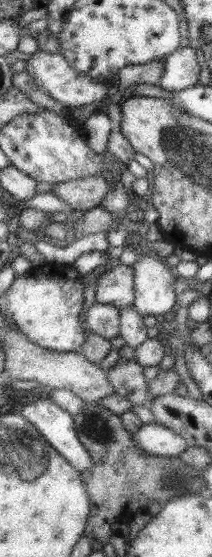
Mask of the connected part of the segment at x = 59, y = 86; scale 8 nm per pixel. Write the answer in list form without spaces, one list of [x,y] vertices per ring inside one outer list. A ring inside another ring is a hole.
[[[37,49],[31,58],[26,61],[25,73],[29,79],[33,79],[40,87],[40,91],[51,97],[55,102],[59,102],[65,108],[78,108],[101,102],[107,97],[107,90],[104,84],[93,82],[89,77],[75,73],[69,64],[59,54],[53,52],[43,52]]]

